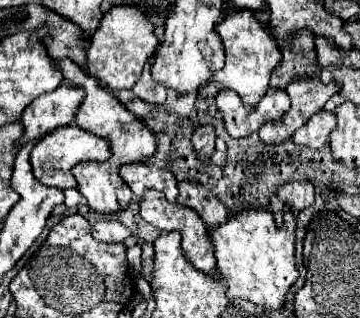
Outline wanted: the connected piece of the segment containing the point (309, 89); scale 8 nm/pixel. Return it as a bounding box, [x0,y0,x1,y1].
[257,77,339,145]

